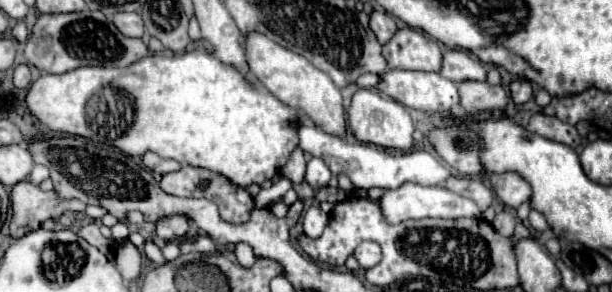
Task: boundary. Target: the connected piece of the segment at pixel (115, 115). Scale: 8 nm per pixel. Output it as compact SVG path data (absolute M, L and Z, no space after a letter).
M195 49L183 55L147 55L135 61L135 71L131 67L77 67L63 75L43 73L31 85L27 105L31 113L53 131L81 135L95 143L115 145L121 147L123 153L135 157L141 157L145 151L155 151L157 155L175 159L181 165L221 173L239 189L271 181L297 149L297 131L299 125L303 125L303 115L299 111L283 105L265 87L249 81L239 69L221 63L205 49Z

